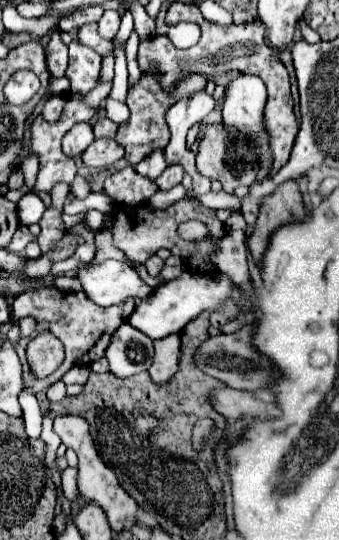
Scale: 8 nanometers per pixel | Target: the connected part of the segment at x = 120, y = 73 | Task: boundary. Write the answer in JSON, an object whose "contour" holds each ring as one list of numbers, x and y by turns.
{"contour":[[124,48,116,54,116,74,114,74,114,86,112,86,112,92,110,96,116,98,116,100,122,100,126,98,126,90,128,90,128,70,126,70,126,56,124,56]]}

